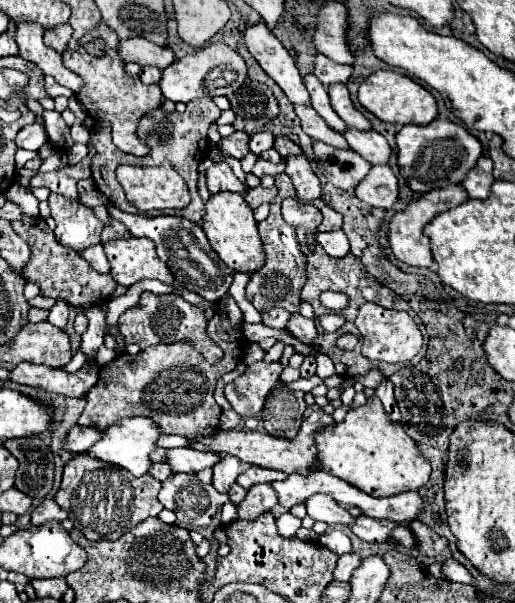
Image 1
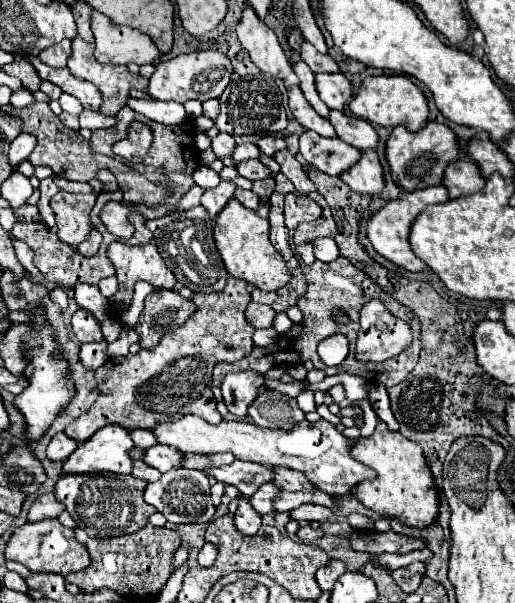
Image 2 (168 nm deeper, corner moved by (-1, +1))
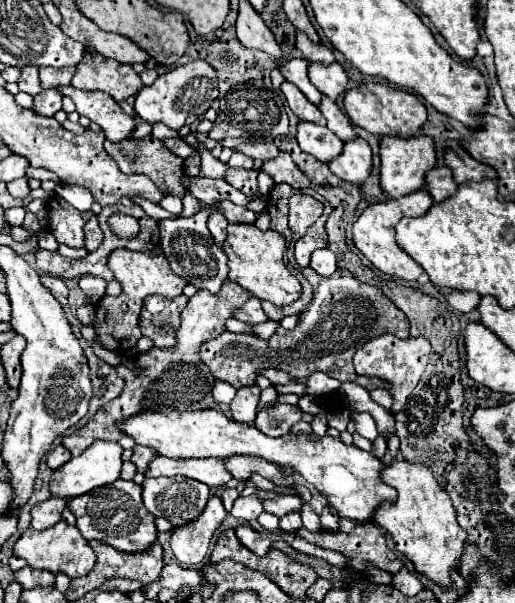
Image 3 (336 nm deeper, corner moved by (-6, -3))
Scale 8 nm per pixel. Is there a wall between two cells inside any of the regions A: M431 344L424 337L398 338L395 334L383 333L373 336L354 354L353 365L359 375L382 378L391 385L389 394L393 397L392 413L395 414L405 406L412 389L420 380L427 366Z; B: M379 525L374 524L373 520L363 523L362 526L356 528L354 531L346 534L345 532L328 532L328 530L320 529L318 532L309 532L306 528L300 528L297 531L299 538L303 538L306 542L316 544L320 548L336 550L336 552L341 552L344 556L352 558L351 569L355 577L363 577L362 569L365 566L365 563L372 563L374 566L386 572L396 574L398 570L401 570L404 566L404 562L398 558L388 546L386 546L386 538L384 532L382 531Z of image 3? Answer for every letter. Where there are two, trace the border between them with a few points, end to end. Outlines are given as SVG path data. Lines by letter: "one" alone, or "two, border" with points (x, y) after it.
A: one
B: one

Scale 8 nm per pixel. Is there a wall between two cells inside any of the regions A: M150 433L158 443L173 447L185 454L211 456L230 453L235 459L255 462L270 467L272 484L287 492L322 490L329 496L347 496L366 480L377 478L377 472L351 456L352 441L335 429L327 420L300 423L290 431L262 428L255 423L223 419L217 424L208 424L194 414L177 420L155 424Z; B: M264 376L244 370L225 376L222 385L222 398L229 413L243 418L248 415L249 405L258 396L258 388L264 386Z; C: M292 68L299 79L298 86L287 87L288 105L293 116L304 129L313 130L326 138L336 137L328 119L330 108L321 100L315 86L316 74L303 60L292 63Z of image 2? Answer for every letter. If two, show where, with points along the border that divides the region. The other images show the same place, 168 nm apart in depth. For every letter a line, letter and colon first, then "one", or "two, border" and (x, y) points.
A: two, border (270, 467), (285, 466), (296, 469), (313, 484), (314, 488)
B: one
C: two, border (299, 85), (298, 87), (302, 91), (304, 99), (318, 114), (327, 118)

